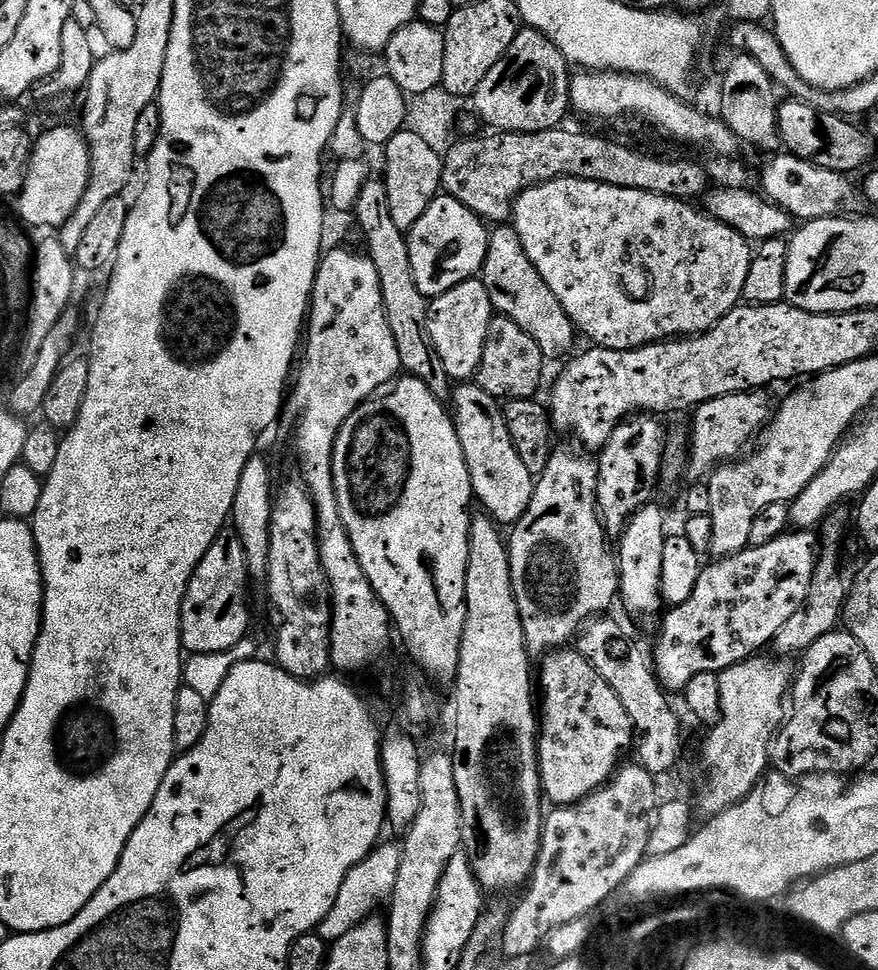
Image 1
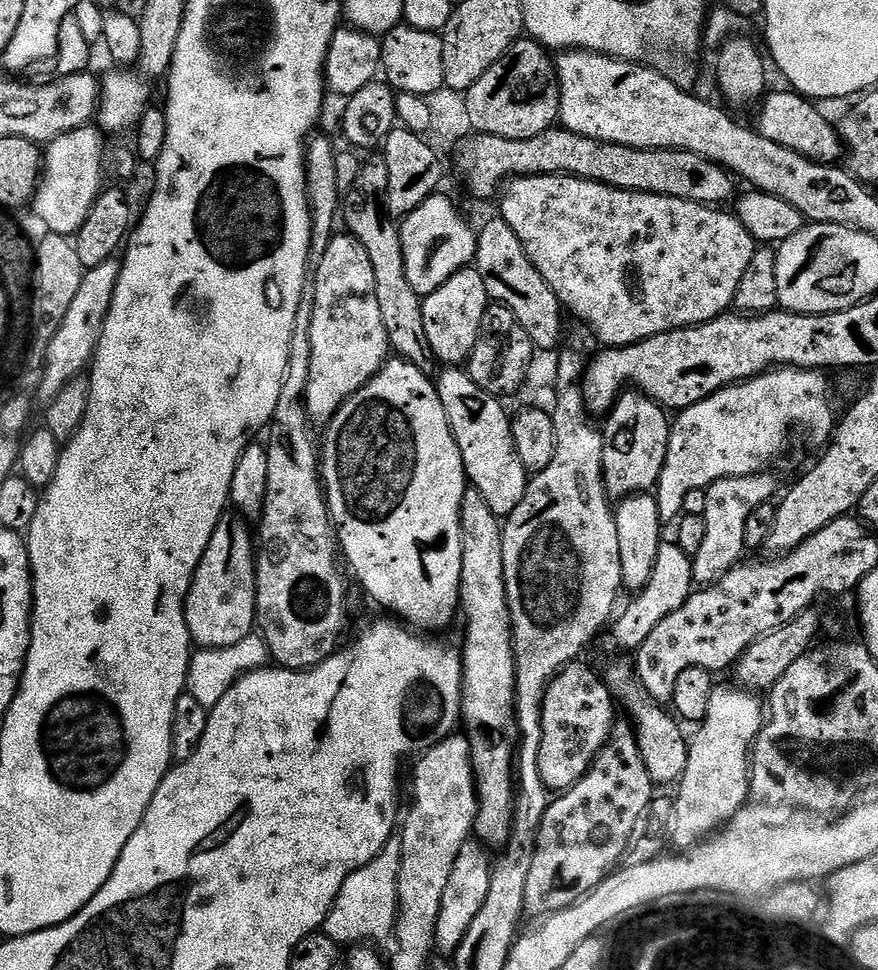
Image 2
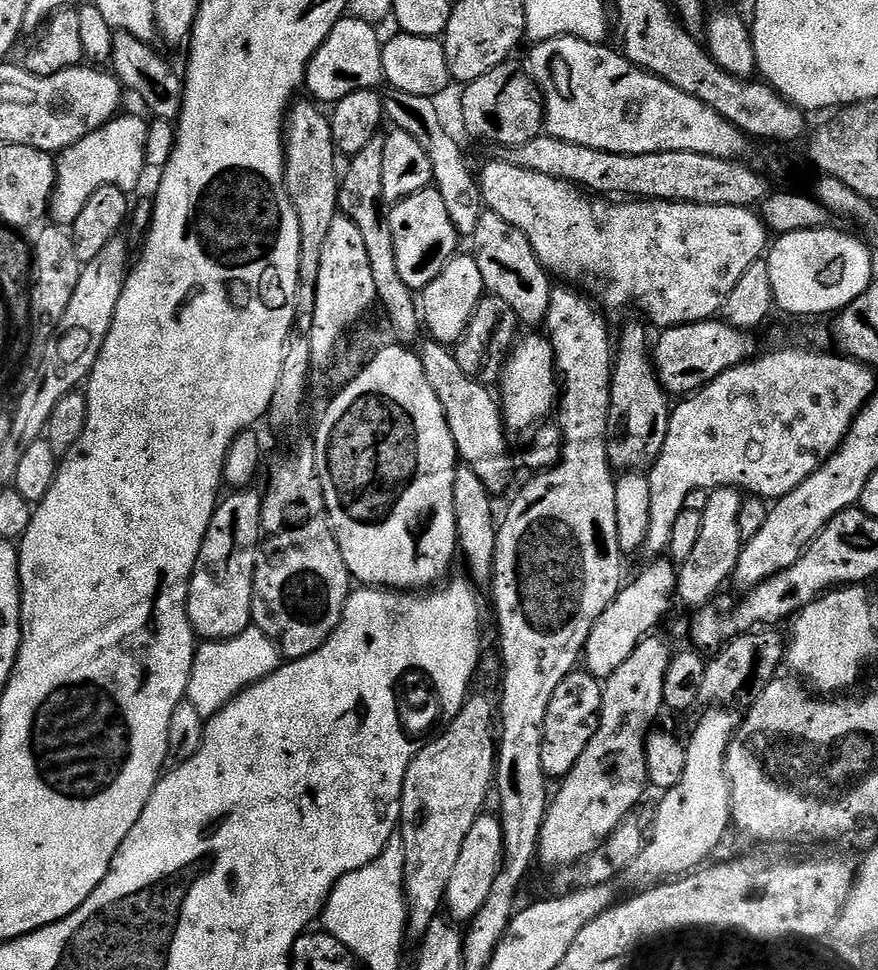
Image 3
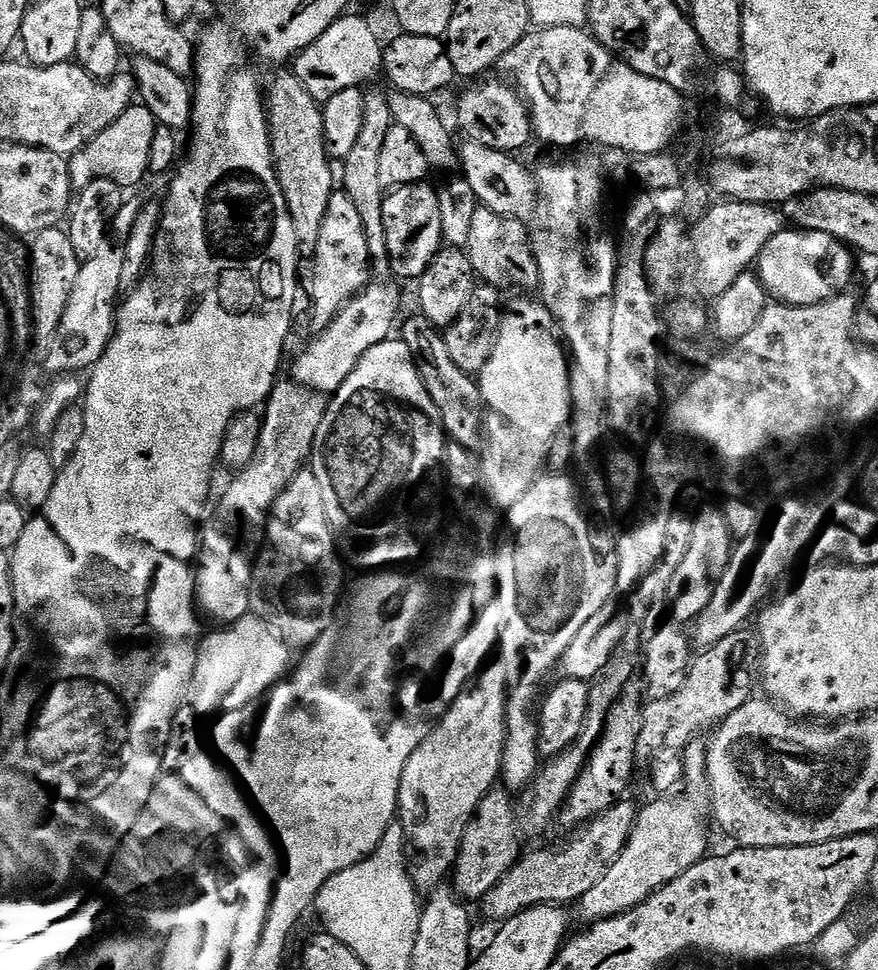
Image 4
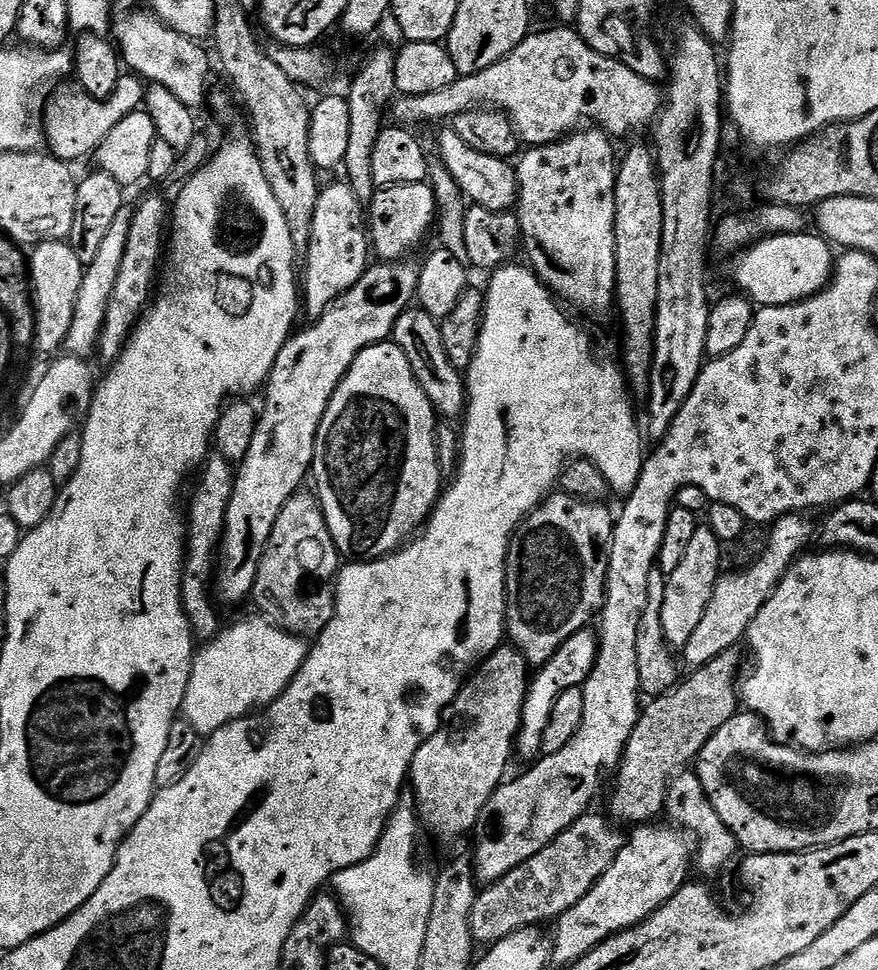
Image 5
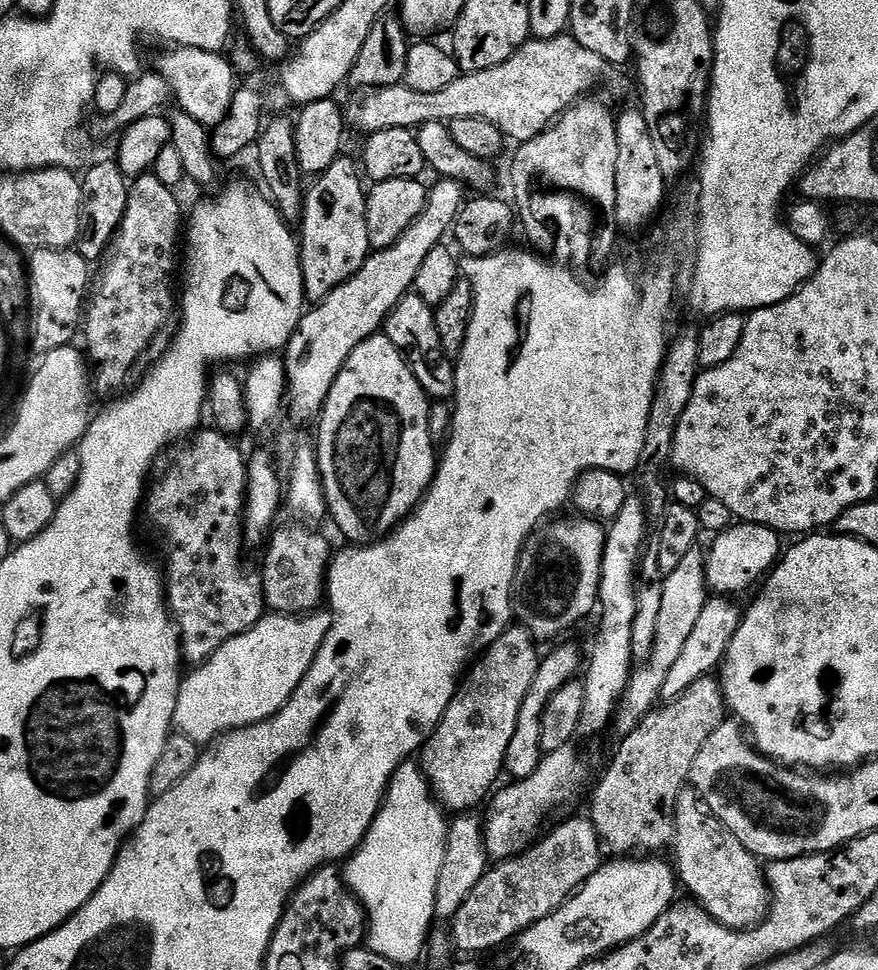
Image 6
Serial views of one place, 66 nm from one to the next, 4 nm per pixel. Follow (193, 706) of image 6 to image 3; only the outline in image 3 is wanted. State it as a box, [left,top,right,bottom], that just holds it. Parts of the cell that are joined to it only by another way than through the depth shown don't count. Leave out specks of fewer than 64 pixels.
[188,626,282,718]

